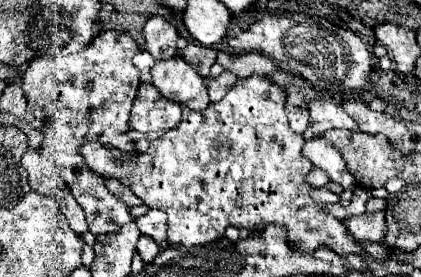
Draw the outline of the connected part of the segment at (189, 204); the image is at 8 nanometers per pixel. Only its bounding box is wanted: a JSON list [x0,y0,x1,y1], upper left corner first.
[79,76,367,258]

